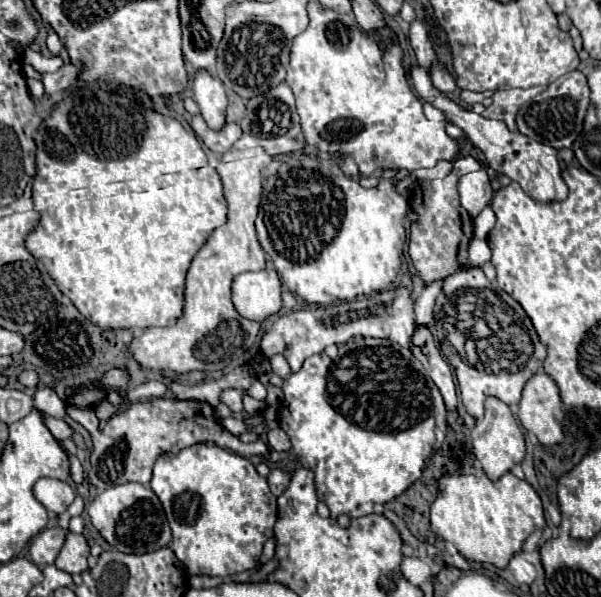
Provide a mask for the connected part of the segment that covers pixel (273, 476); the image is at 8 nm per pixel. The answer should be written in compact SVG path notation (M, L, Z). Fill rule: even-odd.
M272 469L267 481L273 495L279 496L289 485L290 475L280 469Z

